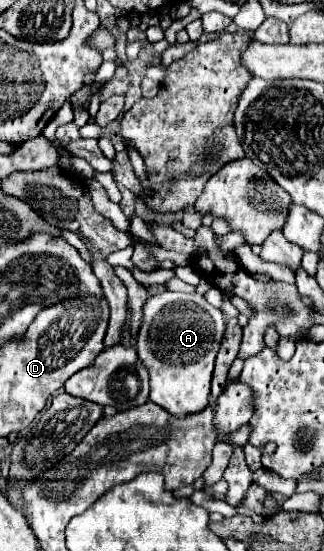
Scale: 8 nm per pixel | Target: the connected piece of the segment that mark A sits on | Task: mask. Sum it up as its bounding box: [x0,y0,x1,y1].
[135,279,225,415]

